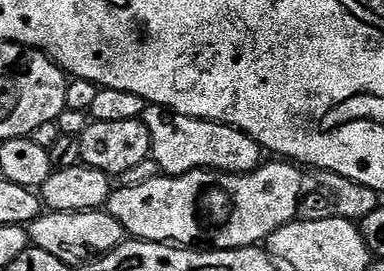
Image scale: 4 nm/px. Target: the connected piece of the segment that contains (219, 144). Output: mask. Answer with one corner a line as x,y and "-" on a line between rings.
145,105
142,121
150,132
151,158
165,175
189,174
192,170
215,170
226,174
249,174
261,165
262,148
248,134
221,122
207,122
175,114
165,106

